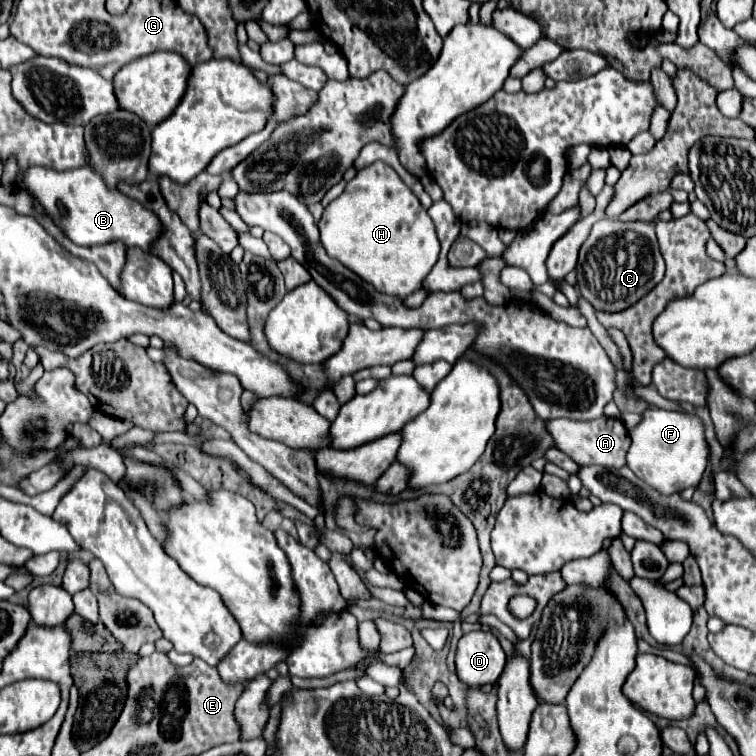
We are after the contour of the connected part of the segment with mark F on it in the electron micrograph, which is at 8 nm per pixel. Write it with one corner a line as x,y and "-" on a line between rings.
650,407
642,413
642,423
630,431
630,439
632,445
626,455
628,467
658,493
672,495
694,487
706,469
708,443
704,437
704,425
696,415

